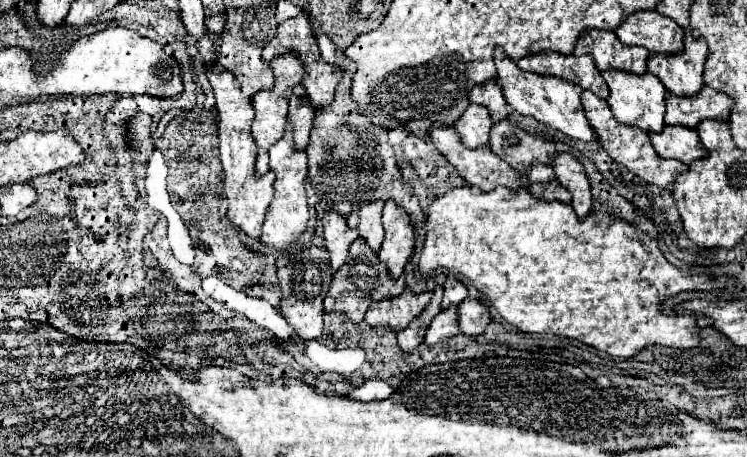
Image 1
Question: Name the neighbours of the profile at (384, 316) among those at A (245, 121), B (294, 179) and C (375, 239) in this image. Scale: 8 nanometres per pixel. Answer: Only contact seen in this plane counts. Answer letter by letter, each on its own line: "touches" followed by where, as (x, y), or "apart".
A: apart
B: apart
C: apart

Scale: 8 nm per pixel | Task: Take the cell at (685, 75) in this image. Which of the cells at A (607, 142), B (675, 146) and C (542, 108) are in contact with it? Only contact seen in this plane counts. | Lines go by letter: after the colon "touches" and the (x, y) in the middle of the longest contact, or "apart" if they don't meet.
A: apart
B: apart
C: apart

